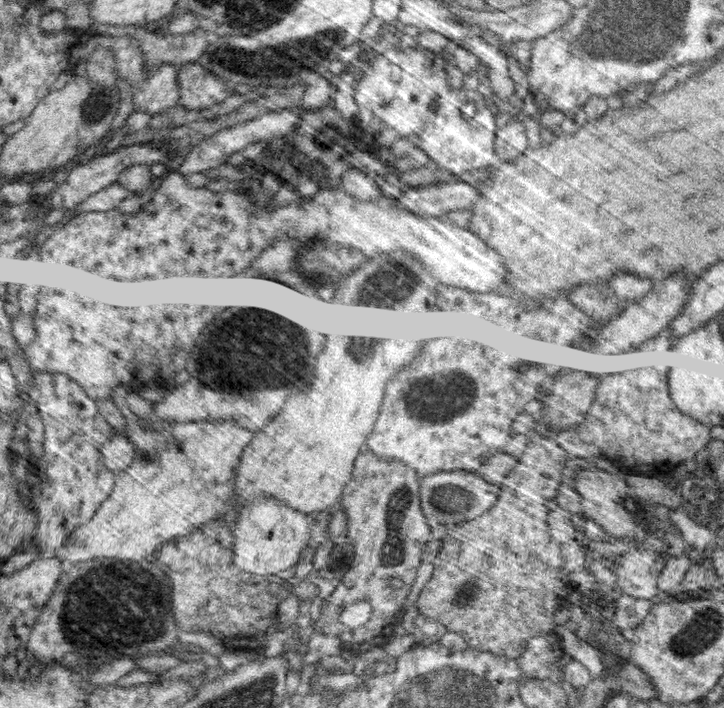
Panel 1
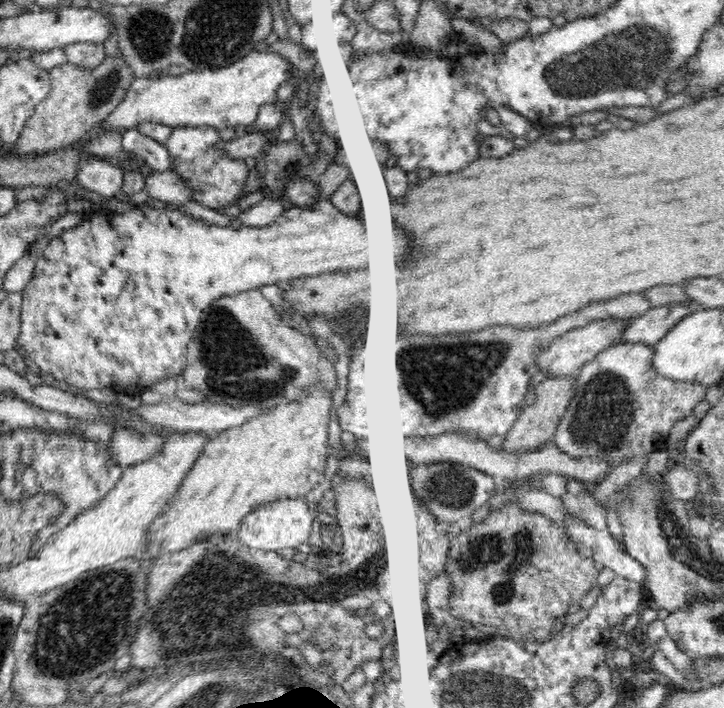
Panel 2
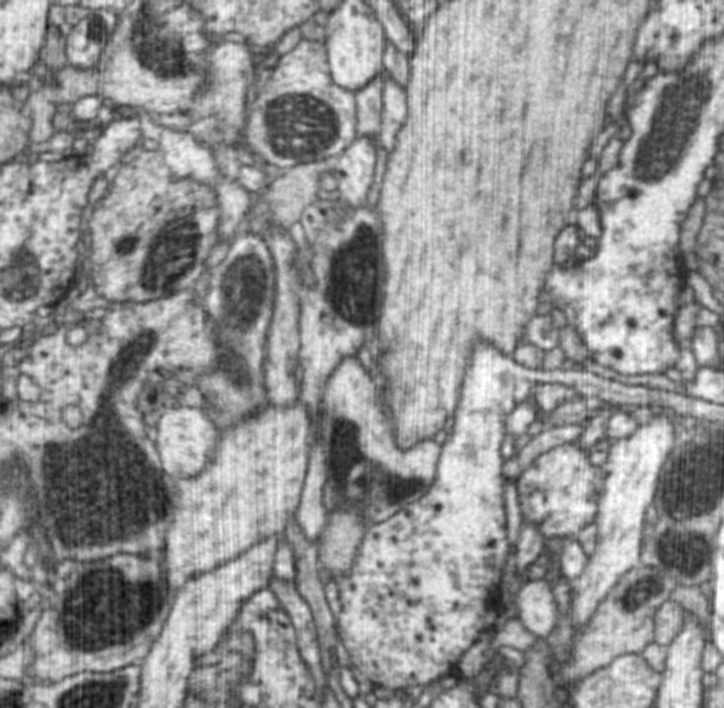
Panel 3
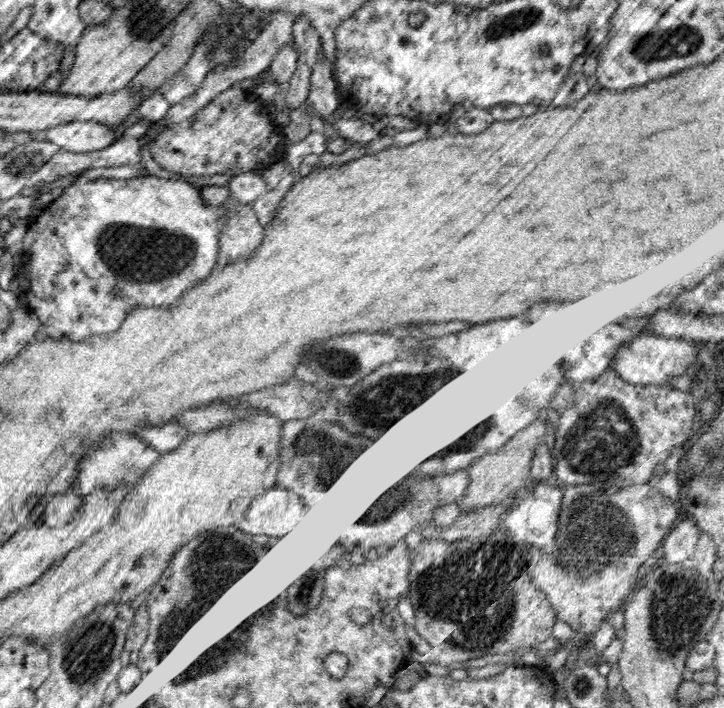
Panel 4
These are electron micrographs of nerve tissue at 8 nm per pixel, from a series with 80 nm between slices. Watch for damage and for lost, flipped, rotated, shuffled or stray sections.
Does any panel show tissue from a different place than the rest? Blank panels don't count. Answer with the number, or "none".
none

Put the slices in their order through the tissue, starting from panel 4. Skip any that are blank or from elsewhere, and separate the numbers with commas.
4, 3, 2, 1

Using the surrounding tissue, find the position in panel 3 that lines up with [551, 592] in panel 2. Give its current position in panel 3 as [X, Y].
[129, 199]

